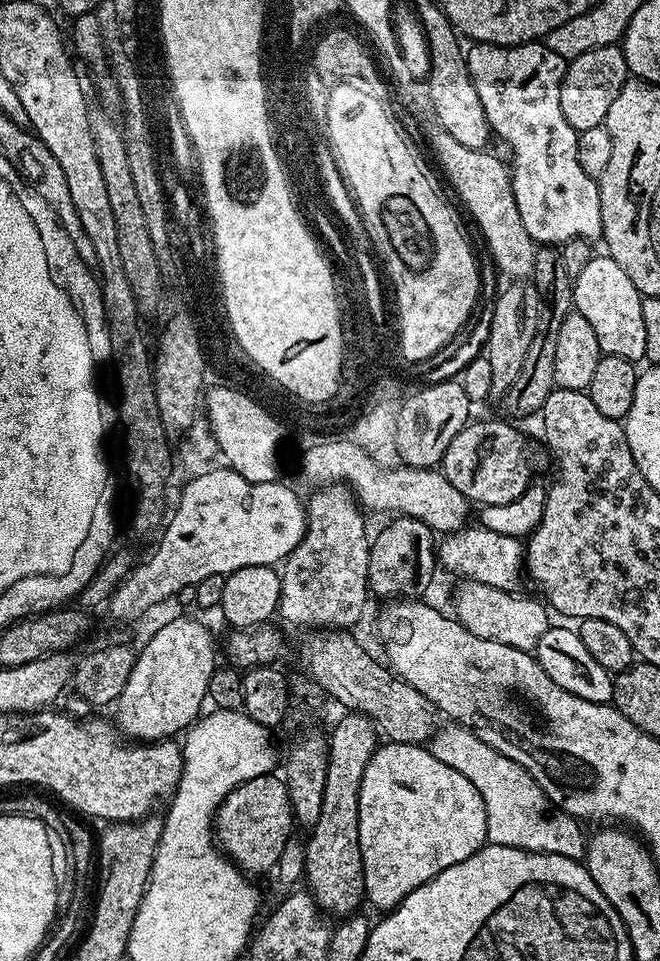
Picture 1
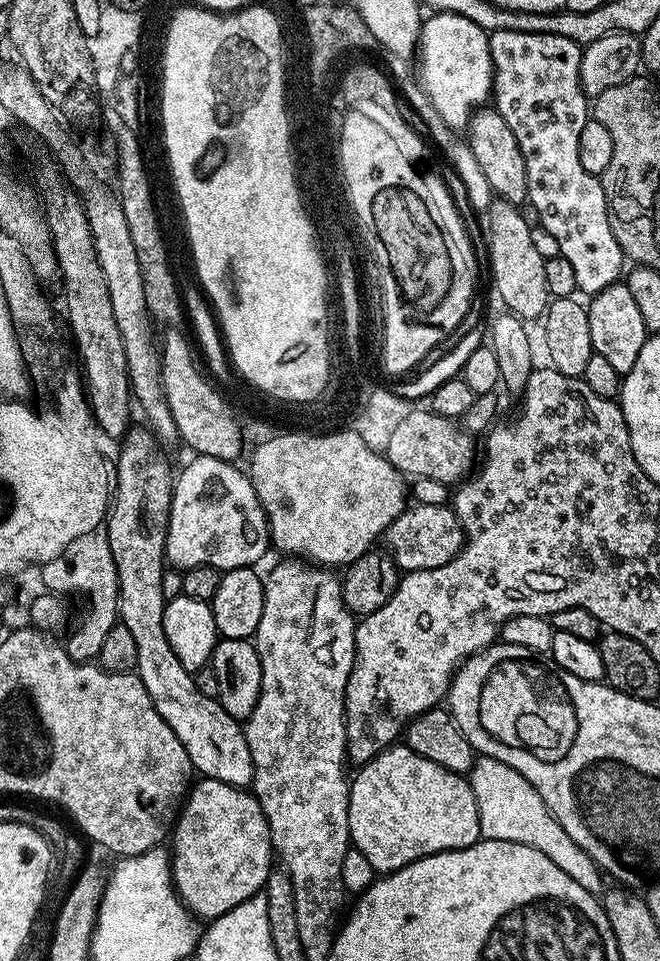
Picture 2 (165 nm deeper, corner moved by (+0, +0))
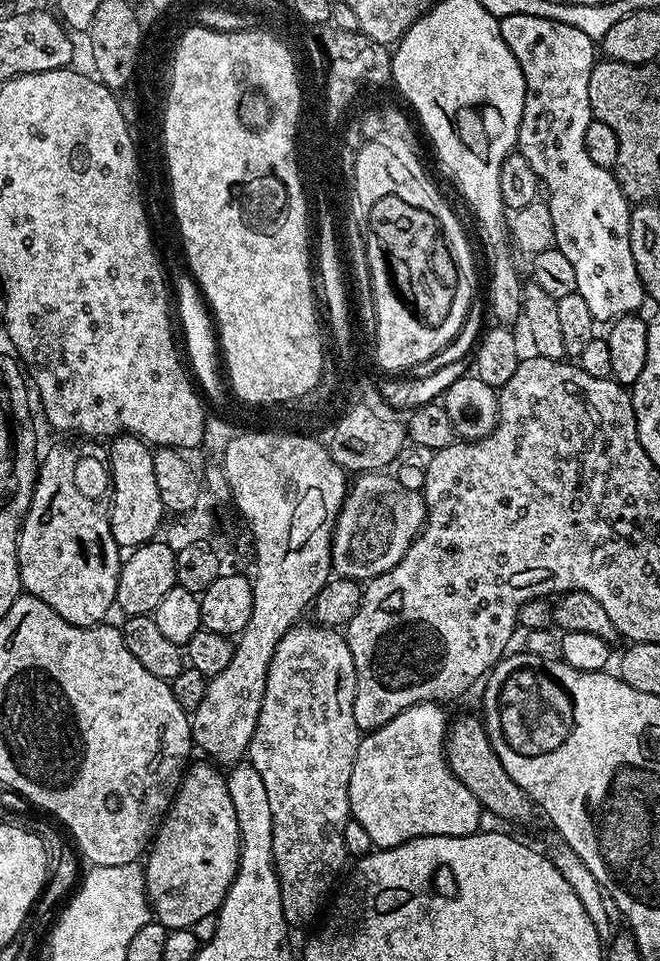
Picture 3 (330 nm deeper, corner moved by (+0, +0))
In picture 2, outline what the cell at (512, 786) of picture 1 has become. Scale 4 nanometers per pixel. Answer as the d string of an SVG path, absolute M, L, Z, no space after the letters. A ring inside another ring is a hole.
M480 756L472 765L470 783L478 806L480 835L483 839L534 846L534 850L542 850L542 854L546 854L546 858L550 858L558 870L570 874L570 878L574 878L582 890L593 894L605 891L605 877L600 867L593 862L590 854L586 854L586 850L582 850L582 846L578 846L578 842L574 842L574 838L570 838L570 834L566 834L566 830L562 830L554 814L550 814L546 802L542 802L538 790L534 790L534 786L530 786L530 782L526 782L518 770L506 766L506 762Z

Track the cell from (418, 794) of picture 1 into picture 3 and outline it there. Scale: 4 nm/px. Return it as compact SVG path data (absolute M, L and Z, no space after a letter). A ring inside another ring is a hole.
M436 702L415 704L406 710L402 710L402 714L390 718L390 722L386 722L381 728L374 728L371 732L361 735L358 754L354 758L354 770L350 774L350 786L348 787L350 790L350 816L351 819L358 822L358 826L364 827L366 834L370 834L370 842L377 849L393 848L402 842L410 842L414 838L422 838L423 836L471 836L472 833L481 831L480 814L482 809L478 798L474 798L474 794L470 794L470 790L466 790L466 786L462 786L462 782L458 782L458 778L454 778L448 760L444 756L444 741L448 735L450 720L449 717L444 717L444 712L440 708L443 707Z

